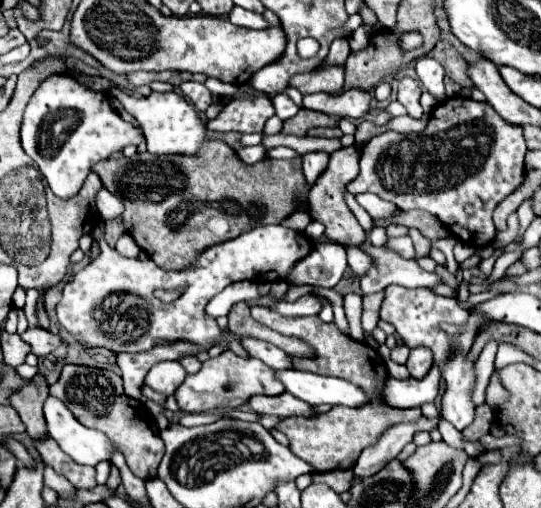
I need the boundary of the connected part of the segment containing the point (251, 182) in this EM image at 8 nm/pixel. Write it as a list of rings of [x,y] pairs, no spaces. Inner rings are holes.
[[[219,140],[205,142],[193,156],[157,156],[151,152],[131,158],[111,156],[97,162],[91,172],[101,178],[109,192],[121,196],[125,206],[121,218],[127,232],[167,272],[185,270],[203,248],[237,238],[249,228],[281,224],[301,204],[307,206],[307,202],[287,202],[287,198],[301,198],[309,190],[301,156],[295,160],[263,158],[249,166]]]

